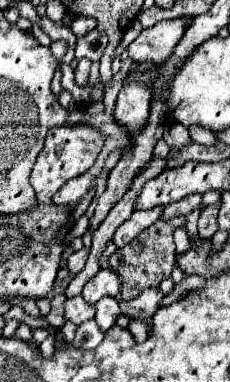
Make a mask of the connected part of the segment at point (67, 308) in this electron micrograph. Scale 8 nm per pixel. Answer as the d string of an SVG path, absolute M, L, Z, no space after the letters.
M74 296L74 298L68 298L64 302L64 318L74 322L76 326L94 318L94 306L90 306L88 302L84 302L82 296Z

